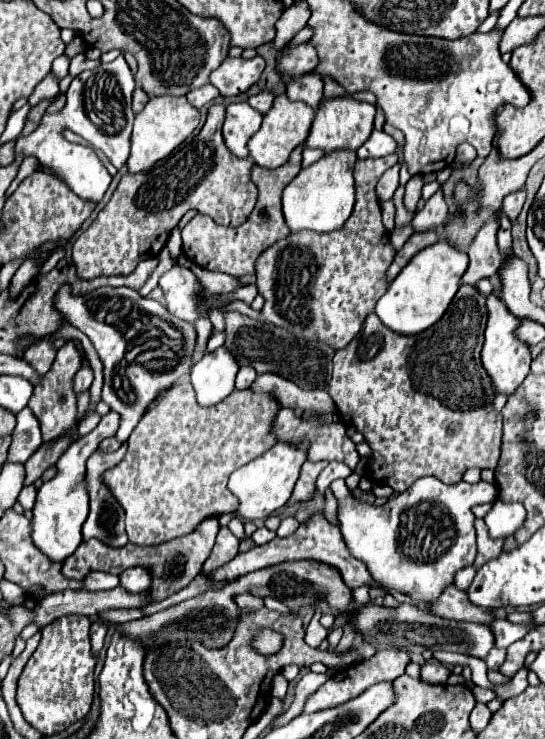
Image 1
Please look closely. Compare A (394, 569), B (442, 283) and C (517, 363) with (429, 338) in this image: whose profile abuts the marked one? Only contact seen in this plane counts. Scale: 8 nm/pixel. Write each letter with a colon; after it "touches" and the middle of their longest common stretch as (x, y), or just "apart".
A: touches (433, 476)
B: touches (422, 330)
C: touches (482, 346)

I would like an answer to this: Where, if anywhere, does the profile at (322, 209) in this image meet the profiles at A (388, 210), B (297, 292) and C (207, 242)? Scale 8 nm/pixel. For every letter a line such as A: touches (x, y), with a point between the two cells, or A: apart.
A: apart
B: touches (349, 215)
C: touches (281, 201)

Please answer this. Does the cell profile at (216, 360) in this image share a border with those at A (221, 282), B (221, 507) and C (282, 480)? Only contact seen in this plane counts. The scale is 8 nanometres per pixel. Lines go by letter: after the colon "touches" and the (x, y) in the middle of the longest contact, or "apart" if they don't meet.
A: apart
B: touches (198, 402)
C: apart

